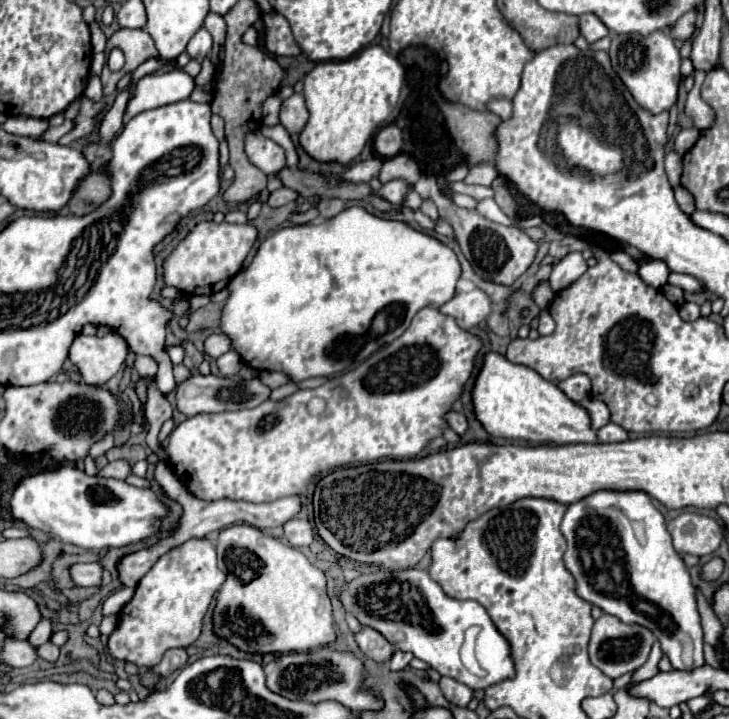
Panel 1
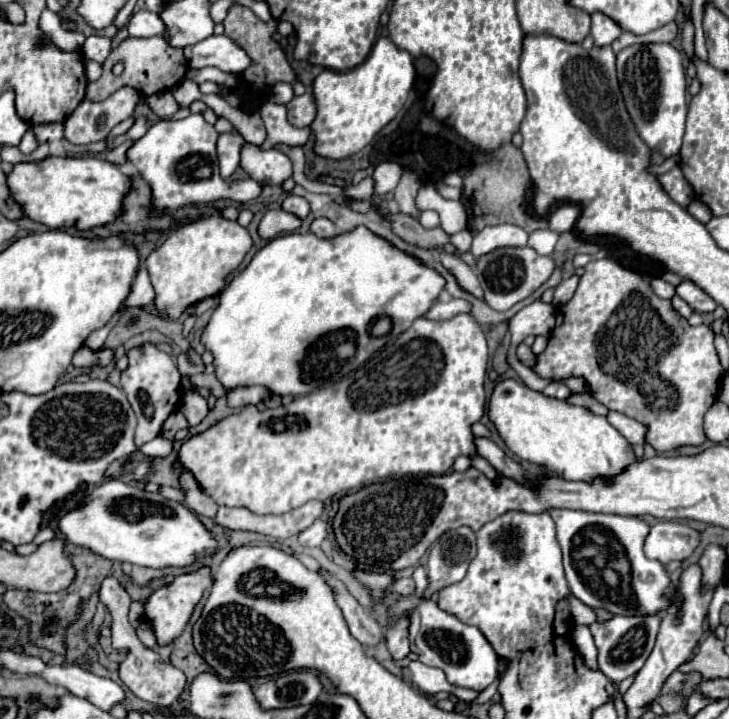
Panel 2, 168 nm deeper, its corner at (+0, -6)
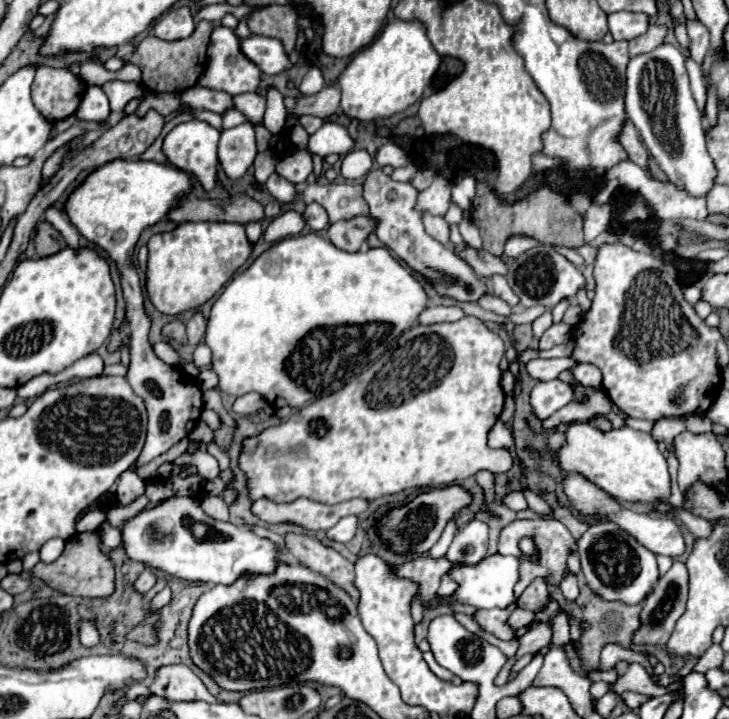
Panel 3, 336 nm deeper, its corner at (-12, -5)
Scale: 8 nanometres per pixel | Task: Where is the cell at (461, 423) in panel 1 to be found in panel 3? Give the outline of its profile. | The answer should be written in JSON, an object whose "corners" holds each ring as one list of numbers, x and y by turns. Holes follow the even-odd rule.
{"corners":[[600,521,592,525,578,541,580,563,584,577,594,593,598,593,606,601,624,601,628,605,642,603,644,595,652,593,658,583,658,565,656,555,636,543,632,535,622,531,616,523]]}

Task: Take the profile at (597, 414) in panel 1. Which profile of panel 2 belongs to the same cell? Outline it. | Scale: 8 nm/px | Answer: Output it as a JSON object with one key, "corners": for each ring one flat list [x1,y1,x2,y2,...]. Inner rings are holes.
{"corners":[[608,412,606,418,608,418,608,422,610,422,620,434,624,434,624,438,626,438,630,444,644,444,646,428,644,428,640,422,632,420,632,418,628,418,628,416,620,414,620,412]]}

